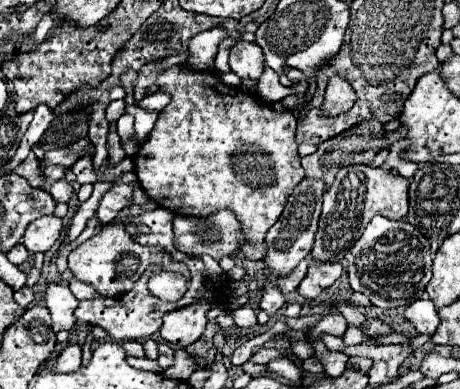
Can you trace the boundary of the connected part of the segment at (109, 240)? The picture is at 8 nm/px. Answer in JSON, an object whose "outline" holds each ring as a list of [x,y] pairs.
{"outline":[[[137,204],[123,208],[113,222],[109,222],[101,228],[99,234],[95,234],[87,242],[79,244],[69,254],[69,268],[73,270],[75,278],[79,278],[81,282],[93,284],[101,296],[119,296],[119,294],[125,294],[133,288],[133,284],[139,280],[139,276],[145,272],[145,268],[149,264],[161,264],[161,250],[159,248],[137,244],[129,236],[129,232],[125,230],[127,220],[131,216],[141,214],[141,212],[143,212],[141,206],[137,206]]]}

